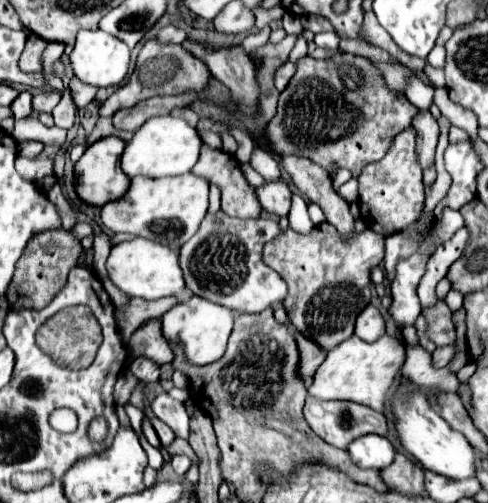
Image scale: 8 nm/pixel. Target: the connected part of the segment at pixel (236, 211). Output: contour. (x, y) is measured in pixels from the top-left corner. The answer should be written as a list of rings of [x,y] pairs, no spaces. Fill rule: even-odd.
[[[204,144],[204,146],[200,148],[200,158],[198,158],[196,166],[192,168],[192,172],[194,172],[196,176],[206,178],[210,184],[216,184],[216,186],[220,188],[224,214],[228,214],[228,216],[232,216],[232,218],[258,218],[258,216],[260,216],[262,206],[260,206],[258,198],[256,198],[256,188],[248,184],[246,176],[244,176],[242,170],[240,170],[238,160],[236,160],[232,154],[228,154],[228,152],[224,152],[224,150],[214,150],[214,148],[210,148],[210,146]]]

